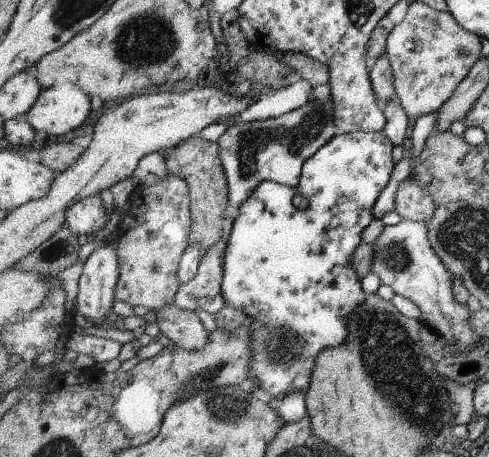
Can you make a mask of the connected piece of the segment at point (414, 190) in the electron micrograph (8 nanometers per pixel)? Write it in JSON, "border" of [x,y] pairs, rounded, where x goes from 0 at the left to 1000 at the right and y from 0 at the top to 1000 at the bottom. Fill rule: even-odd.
{"border":[[[834,387],[814,411],[808,460],[822,481],[871,488],[890,468],[890,444],[873,418]]]}

